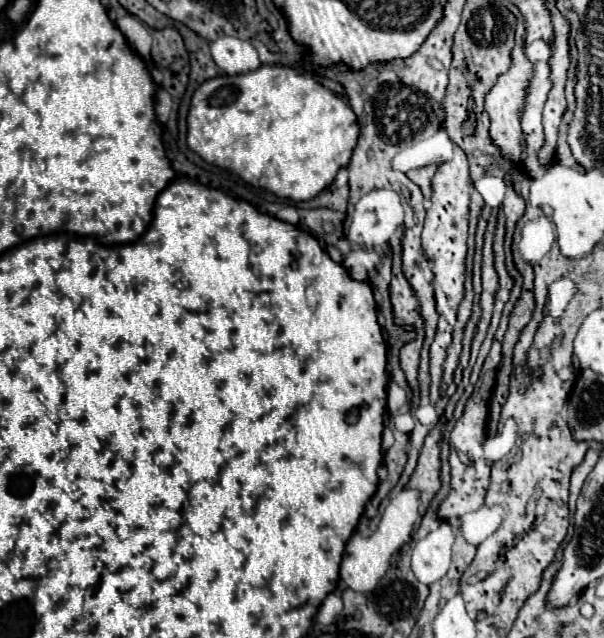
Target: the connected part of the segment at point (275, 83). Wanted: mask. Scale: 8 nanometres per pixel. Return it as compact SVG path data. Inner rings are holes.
M261 66L251 74L211 78L193 92L187 114L189 150L207 164L225 168L247 184L293 202L315 198L333 182L337 170L347 166L357 136L357 118L339 94L331 92L305 72L283 66Z

